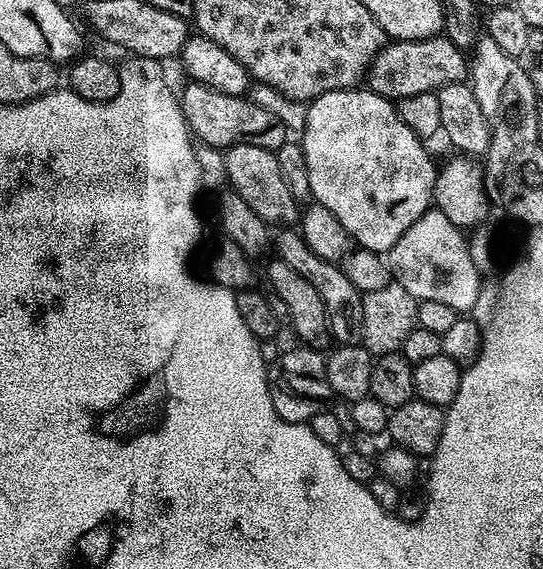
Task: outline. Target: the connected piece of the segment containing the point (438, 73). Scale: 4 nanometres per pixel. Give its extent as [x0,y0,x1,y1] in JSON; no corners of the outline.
[368,34,468,101]

